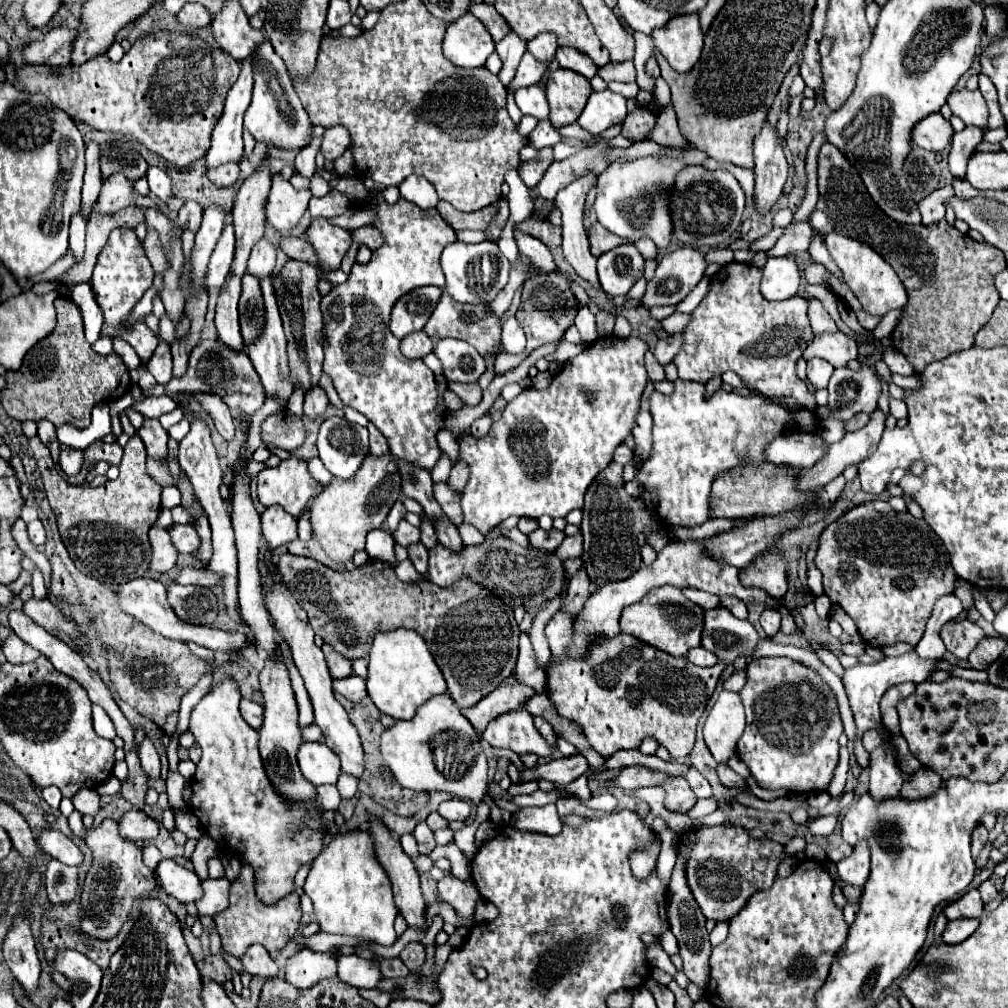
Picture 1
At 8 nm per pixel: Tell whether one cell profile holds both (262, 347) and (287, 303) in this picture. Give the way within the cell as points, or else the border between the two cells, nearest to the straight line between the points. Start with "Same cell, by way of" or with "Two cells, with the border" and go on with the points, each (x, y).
Two cells, with the border (274, 276), (273, 288), (283, 323), (285, 338), (287, 339), (290, 379), (295, 384)

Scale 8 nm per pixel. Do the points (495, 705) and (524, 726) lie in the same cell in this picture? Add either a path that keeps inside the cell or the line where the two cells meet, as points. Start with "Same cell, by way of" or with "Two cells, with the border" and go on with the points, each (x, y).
Two cells, with the border (481, 736), (484, 734), (484, 731), (486, 730), (486, 727), (488, 726), (488, 723), (490, 723), (490, 721), (510, 711), (518, 711), (525, 708)

